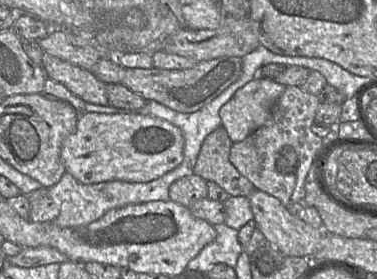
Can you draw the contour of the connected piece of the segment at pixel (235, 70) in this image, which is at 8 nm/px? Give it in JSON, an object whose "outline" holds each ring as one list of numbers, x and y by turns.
{"outline":[[224,56,216,59,197,62,190,69,139,69,127,68,121,84,142,96,146,101,156,101,172,110,182,113,193,113,213,101,242,74,240,57]]}

